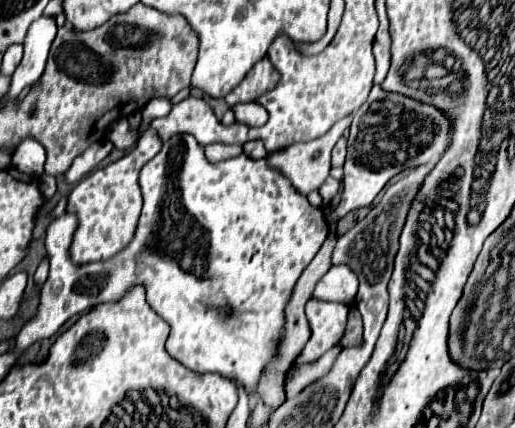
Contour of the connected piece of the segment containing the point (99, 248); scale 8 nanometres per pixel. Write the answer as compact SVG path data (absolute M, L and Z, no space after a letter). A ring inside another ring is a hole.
M149 128L129 154L101 170L95 170L91 176L83 178L73 188L67 200L67 212L75 214L79 222L73 234L73 242L69 246L69 256L75 264L81 266L89 262L109 260L123 248L127 248L127 244L133 240L139 214L143 208L139 172L161 150L161 144L163 140L157 136L157 132Z

